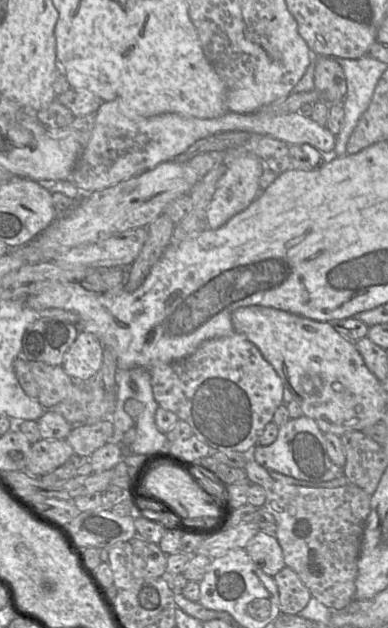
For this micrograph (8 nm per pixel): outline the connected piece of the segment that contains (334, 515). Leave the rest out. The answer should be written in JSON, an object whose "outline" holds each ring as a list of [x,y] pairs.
{"outline":[[[249,456],[244,470],[249,482],[262,486],[266,492],[264,508],[276,520],[275,537],[282,548],[285,565],[296,572],[312,597],[331,610],[342,611],[355,599],[358,559],[366,520],[370,513],[371,496],[351,483],[331,489],[282,484]]]}

